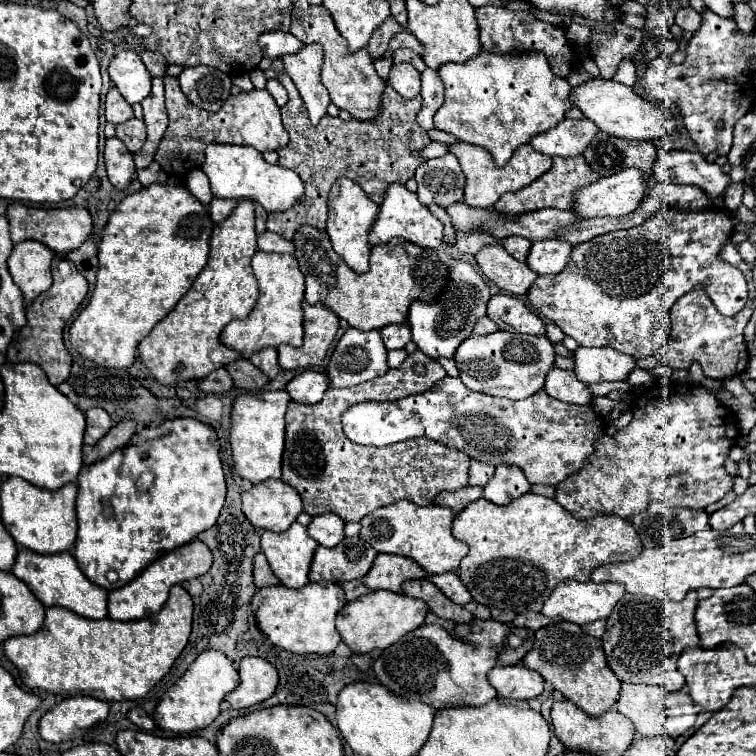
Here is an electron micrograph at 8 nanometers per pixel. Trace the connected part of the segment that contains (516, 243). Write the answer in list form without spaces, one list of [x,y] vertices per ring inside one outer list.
[[[506,237],[504,241],[502,241],[502,247],[514,257],[514,259],[518,259],[518,261],[524,261],[526,259],[526,255],[528,255],[528,251],[530,251],[530,241],[528,239],[524,239],[524,237]]]

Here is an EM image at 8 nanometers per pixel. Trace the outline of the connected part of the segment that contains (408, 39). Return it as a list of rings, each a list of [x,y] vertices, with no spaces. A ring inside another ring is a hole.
[[[402,31],[402,33],[398,33],[398,35],[392,37],[390,49],[396,51],[396,49],[400,49],[400,47],[408,47],[408,49],[414,49],[416,53],[422,53],[422,51],[420,51],[422,45],[420,45],[420,43],[416,41],[416,37],[414,37],[412,33],[408,33],[408,31]]]

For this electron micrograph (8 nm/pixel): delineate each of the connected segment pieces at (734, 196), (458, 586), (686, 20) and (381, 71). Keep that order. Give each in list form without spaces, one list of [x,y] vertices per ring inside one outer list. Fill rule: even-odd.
[[[734,185],[734,187],[728,187],[726,189],[726,195],[724,195],[724,203],[730,211],[738,209],[738,205],[742,205],[742,185]]]
[[[442,573],[442,575],[432,575],[430,581],[456,605],[466,605],[472,601],[468,589],[462,585],[462,581],[456,577],[456,573]]]
[[[688,5],[688,7],[680,7],[680,9],[676,11],[676,25],[682,27],[684,31],[694,33],[694,31],[700,27],[700,21],[702,21],[700,13],[694,11],[690,5]]]
[[[384,55],[384,57],[376,59],[374,61],[374,67],[376,67],[376,71],[378,71],[378,75],[382,79],[388,79],[388,73],[390,73],[390,67],[392,67],[392,57],[390,55]]]

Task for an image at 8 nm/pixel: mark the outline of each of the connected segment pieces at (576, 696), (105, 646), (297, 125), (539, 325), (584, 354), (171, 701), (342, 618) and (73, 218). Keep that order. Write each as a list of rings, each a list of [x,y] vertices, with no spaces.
[[[560,621],[538,629],[534,647],[528,651],[522,663],[524,667],[538,671],[548,683],[552,683],[554,689],[558,689],[568,701],[578,705],[590,717],[598,717],[612,709],[620,695],[620,681],[616,675],[612,675],[604,659],[600,639],[586,635],[580,625],[574,625],[570,621]]]
[[[176,585],[172,587],[170,591],[170,597],[168,601],[164,603],[164,607],[156,613],[156,615],[150,615],[148,619],[138,619],[138,621],[112,621],[112,619],[100,619],[100,621],[92,621],[92,619],[84,619],[84,617],[78,617],[76,613],[68,611],[68,609],[62,609],[62,607],[48,607],[46,609],[46,619],[44,619],[44,625],[32,633],[32,635],[18,635],[18,637],[10,637],[4,641],[4,653],[6,657],[18,667],[20,671],[20,677],[24,681],[24,685],[28,689],[38,689],[38,691],[50,691],[54,695],[62,695],[62,697],[72,697],[72,695],[92,695],[92,697],[100,697],[104,701],[126,701],[126,699],[140,699],[144,697],[172,667],[172,663],[176,661],[176,657],[182,653],[182,649],[186,647],[188,643],[188,637],[190,637],[190,631],[192,631],[192,597],[188,595],[188,591],[182,587],[182,585]]]
[[[280,73],[276,79],[288,91],[288,103],[280,111],[282,111],[282,125],[290,135],[288,145],[278,149],[280,155],[278,165],[296,171],[304,181],[306,193],[302,201],[298,201],[292,209],[284,213],[270,213],[266,221],[268,231],[278,233],[284,239],[292,241],[300,225],[312,225],[318,227],[320,231],[325,230],[326,197],[332,183],[338,177],[348,177],[356,181],[374,203],[382,205],[388,185],[406,183],[408,179],[414,177],[416,167],[426,161],[422,157],[412,155],[412,151],[420,151],[430,143],[426,131],[416,123],[416,113],[420,111],[422,105],[420,97],[404,100],[388,85],[380,103],[380,115],[378,115],[380,119],[376,117],[372,123],[360,123],[354,119],[342,121],[338,117],[326,115],[318,125],[312,127],[308,123],[306,108],[292,79],[286,73]]]
[[[498,293],[488,301],[488,317],[498,325],[500,331],[546,335],[544,321],[534,315],[520,299]]]
[[[578,347],[574,353],[574,373],[586,385],[624,381],[634,367],[632,357],[610,347]]]
[[[214,649],[202,651],[188,667],[188,671],[164,693],[164,697],[156,705],[152,719],[160,729],[170,731],[174,735],[200,731],[218,717],[222,699],[226,697],[226,693],[234,691],[236,687],[238,687],[238,671],[234,663],[222,651]]]
[[[370,591],[368,595],[346,603],[336,615],[336,629],[342,635],[342,641],[354,653],[370,653],[374,649],[386,649],[396,643],[400,637],[424,623],[428,605],[420,599],[412,599],[402,593],[392,591]]]
[[[10,203],[8,221],[10,221],[10,235],[12,235],[14,243],[32,239],[32,241],[44,243],[54,253],[68,253],[68,251],[80,247],[80,243],[84,243],[92,231],[92,217],[84,207],[46,209],[46,207],[32,207],[32,205],[24,205],[24,203]]]

